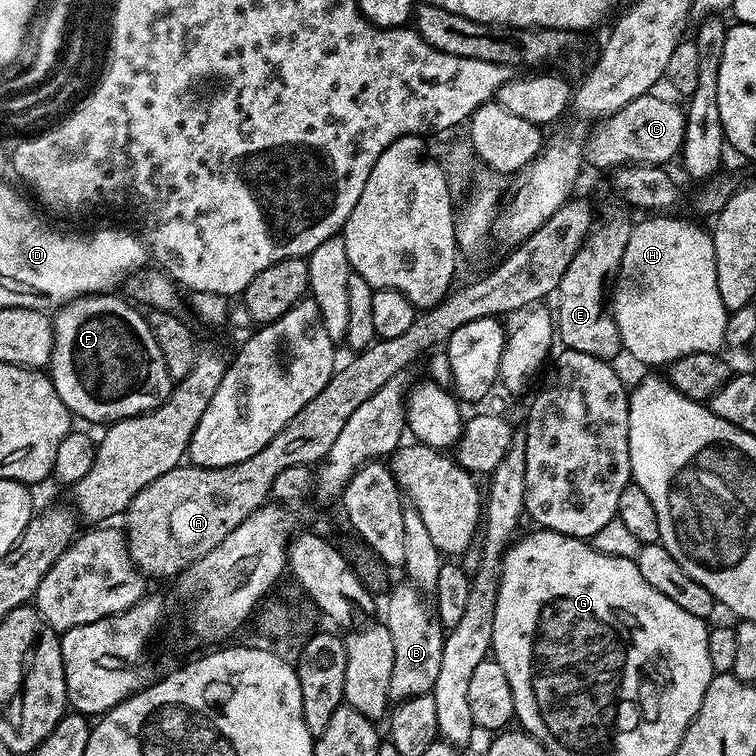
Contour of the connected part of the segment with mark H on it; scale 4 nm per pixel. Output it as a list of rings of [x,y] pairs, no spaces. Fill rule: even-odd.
[[[644,220],[633,223],[630,242],[626,242],[626,252],[622,254],[622,262],[618,273],[620,285],[615,285],[610,296],[610,311],[616,320],[616,325],[620,331],[620,342],[625,353],[629,352],[640,364],[661,364],[667,366],[673,360],[682,358],[686,354],[698,354],[699,352],[719,353],[724,345],[724,333],[728,320],[728,307],[722,302],[722,294],[718,294],[718,278],[716,277],[716,259],[714,258],[714,242],[711,231],[699,228],[696,224],[691,224],[688,220]]]

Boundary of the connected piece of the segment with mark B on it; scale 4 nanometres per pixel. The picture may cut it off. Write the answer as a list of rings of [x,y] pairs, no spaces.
[[[403,582],[389,587],[388,601],[384,604],[382,623],[390,630],[394,642],[394,670],[390,674],[389,701],[399,702],[412,696],[426,696],[431,693],[434,681],[438,679],[442,663],[442,646],[445,633],[436,619],[433,609],[423,600],[421,589],[415,583]]]

